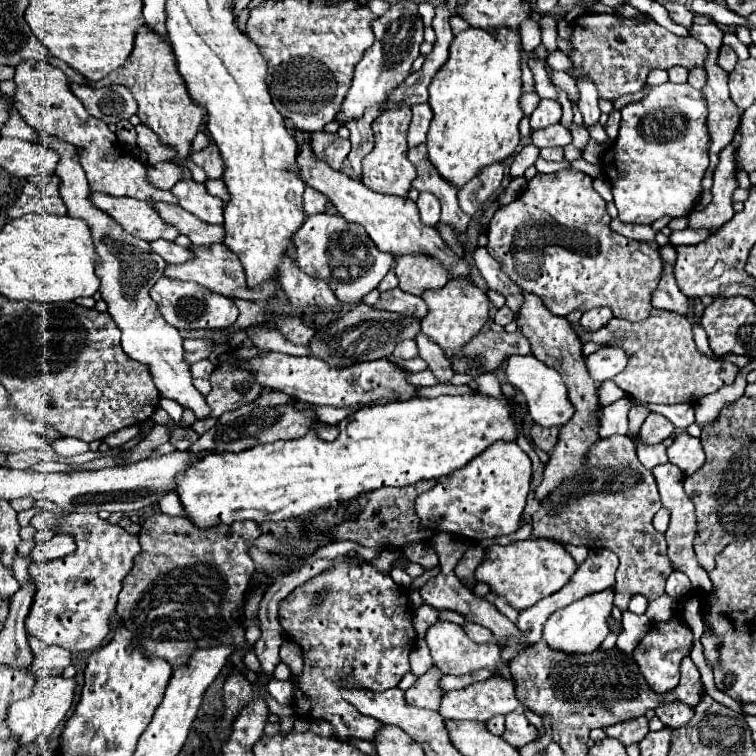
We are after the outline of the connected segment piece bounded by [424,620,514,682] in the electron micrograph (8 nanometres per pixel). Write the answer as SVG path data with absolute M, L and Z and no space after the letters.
M438 620L436 624L432 624L428 630L426 630L426 636L424 636L428 648L430 648L430 654L432 654L432 660L434 660L434 666L438 666L438 670L442 674L454 674L454 676L462 676L462 674L470 674L470 672L476 672L480 668L486 668L486 670L498 670L498 676L504 676L506 680L512 680L512 672L510 672L510 666L504 664L502 656L500 656L500 648L496 644L476 644L472 642L466 634L464 634L464 628L458 626L458 624L452 624L448 620Z

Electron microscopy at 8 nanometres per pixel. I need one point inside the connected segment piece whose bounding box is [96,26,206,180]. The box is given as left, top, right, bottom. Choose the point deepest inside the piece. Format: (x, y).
(150, 72)

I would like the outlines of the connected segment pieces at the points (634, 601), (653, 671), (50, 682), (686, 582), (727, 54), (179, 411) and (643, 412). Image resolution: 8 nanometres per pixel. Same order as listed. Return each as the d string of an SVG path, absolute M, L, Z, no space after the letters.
M632 596L628 602L628 610L634 614L644 614L648 608L648 598L644 596Z
M674 618L672 622L666 622L666 624L658 624L658 622L652 624L650 632L640 640L638 648L632 654L634 662L640 668L640 674L644 676L644 680L650 686L652 692L664 694L664 692L670 692L672 688L678 686L678 680L680 680L680 672L678 672L680 660L690 654L692 646L694 646L692 632L690 632L690 628L680 618Z
M40 676L36 680L32 696L14 702L8 708L6 714L6 726L10 728L10 738L18 742L18 746L26 746L34 742L38 736L50 736L52 730L60 724L60 720L66 716L68 708L72 706L72 696L74 696L74 680L66 680L62 676Z
M674 571L666 580L665 592L670 597L676 599L680 594L691 590L692 586L688 577L679 571Z
M722 46L720 52L718 52L718 66L720 66L724 72L732 72L732 68L734 68L736 62L738 62L736 52L734 52L730 46Z
M161 398L159 401L159 406L166 410L166 412L170 414L172 420L174 420L176 423L181 420L184 409L176 401L167 398Z
M646 405L632 406L628 412L628 424L630 424L629 436L632 438L639 432L644 418L650 414L650 410Z

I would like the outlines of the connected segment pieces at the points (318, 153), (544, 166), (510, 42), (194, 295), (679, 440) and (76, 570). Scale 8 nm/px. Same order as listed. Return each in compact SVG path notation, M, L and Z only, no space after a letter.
M314 132L312 134L312 152L318 160L326 162L334 170L342 170L342 164L348 156L350 142L342 140L338 134L326 134L326 132Z
M538 158L534 166L539 173L549 174L556 172L556 170L560 170L560 168L568 168L570 164L568 164L566 160L562 160L562 162L546 162L546 160Z
M468 28L454 36L450 44L450 58L442 70L430 82L430 108L434 118L428 130L428 156L438 174L460 190L466 182L470 182L482 168L508 160L520 142L518 124L522 120L522 110L518 106L518 98L522 96L522 80L520 80L520 36L500 28L496 36L480 28Z
M160 278L152 288L152 300L158 304L162 318L174 328L230 328L238 318L238 308L226 296L220 296L194 282Z
M678 434L674 444L668 448L668 458L672 464L680 466L686 476L698 472L704 464L704 450L700 438L692 438L690 434Z
M38 512L30 520L34 528L36 520L56 520L56 530L76 540L76 550L52 562L32 562L30 574L36 580L38 592L26 618L26 630L46 646L58 644L70 652L96 650L110 632L110 618L116 610L122 580L132 570L132 562L140 552L138 536L96 514Z

